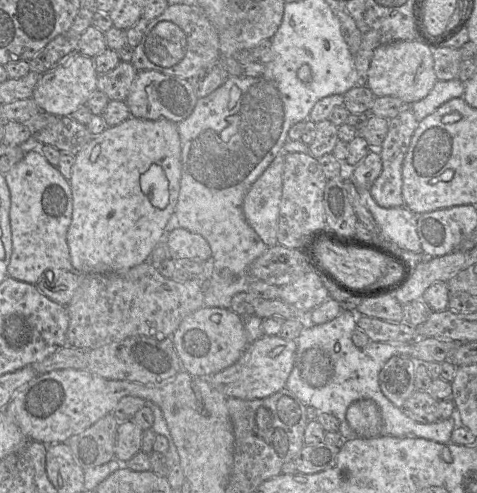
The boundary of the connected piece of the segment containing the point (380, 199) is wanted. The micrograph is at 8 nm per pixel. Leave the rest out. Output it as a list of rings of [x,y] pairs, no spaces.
[[[410,106],[389,120],[380,153],[382,172],[370,188],[374,200],[384,208],[405,206],[402,166],[418,123]]]

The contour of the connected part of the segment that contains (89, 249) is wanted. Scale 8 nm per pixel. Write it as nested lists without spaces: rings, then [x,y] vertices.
[[[130,116],[122,123],[116,126],[108,126],[101,134],[94,136],[94,138],[75,155],[75,163],[72,166],[72,174],[69,180],[73,209],[72,221],[68,228],[66,239],[73,270],[79,274],[113,273],[127,271],[147,262],[150,259],[153,249],[161,240],[171,215],[175,212],[180,192],[181,171],[181,142],[177,123],[166,119],[149,120]]]

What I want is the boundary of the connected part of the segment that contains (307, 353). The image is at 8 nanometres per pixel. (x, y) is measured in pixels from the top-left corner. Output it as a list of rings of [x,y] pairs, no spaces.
[[[342,310],[330,322],[305,327],[296,340],[294,365],[285,387],[306,406],[313,406],[320,412],[335,416],[340,421],[339,432],[347,440],[357,437],[346,420],[348,407],[358,400],[371,399],[379,406],[383,418],[379,436],[419,437],[443,444],[451,442],[455,428],[452,418],[429,424],[416,422],[395,406],[380,388],[379,373],[384,364],[395,355],[410,356],[411,343],[370,340],[365,347],[358,348],[352,341],[352,334],[357,328],[357,317],[357,312]]]

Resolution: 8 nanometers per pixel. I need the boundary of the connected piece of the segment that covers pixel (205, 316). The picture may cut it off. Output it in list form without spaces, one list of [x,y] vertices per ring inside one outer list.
[[[202,307],[187,316],[172,335],[182,370],[196,377],[207,377],[238,361],[248,346],[243,317],[230,309]]]

